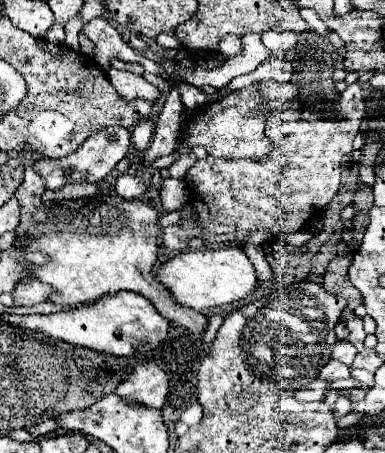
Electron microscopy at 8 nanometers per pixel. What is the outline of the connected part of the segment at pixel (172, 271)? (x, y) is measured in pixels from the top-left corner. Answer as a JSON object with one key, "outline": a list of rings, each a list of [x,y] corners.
{"outline":[[[220,248],[220,250],[188,250],[174,256],[158,270],[160,282],[172,292],[174,300],[194,310],[216,308],[222,304],[244,300],[258,286],[256,268],[242,248]]]}

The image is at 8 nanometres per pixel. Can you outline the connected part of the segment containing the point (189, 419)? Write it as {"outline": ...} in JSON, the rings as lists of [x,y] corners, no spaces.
{"outline":[[[192,404],[192,406],[180,416],[180,420],[182,420],[186,426],[198,424],[198,422],[202,420],[202,406],[200,406],[200,404]]]}

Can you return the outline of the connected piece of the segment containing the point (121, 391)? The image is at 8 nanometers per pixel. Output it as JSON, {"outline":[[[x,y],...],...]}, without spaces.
{"outline":[[[142,362],[122,384],[118,384],[116,394],[136,404],[162,408],[166,402],[168,386],[170,378],[162,368],[152,362]]]}

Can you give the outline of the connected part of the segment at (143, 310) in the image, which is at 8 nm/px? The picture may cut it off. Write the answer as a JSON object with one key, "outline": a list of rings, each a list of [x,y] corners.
{"outline":[[[118,292],[114,296],[106,296],[92,304],[84,304],[70,312],[58,312],[48,316],[16,316],[16,314],[2,314],[4,322],[38,330],[46,336],[70,342],[74,346],[92,348],[96,352],[106,352],[114,356],[132,356],[138,352],[150,352],[158,348],[170,332],[172,322],[160,316],[154,304],[140,296],[138,292]]]}

